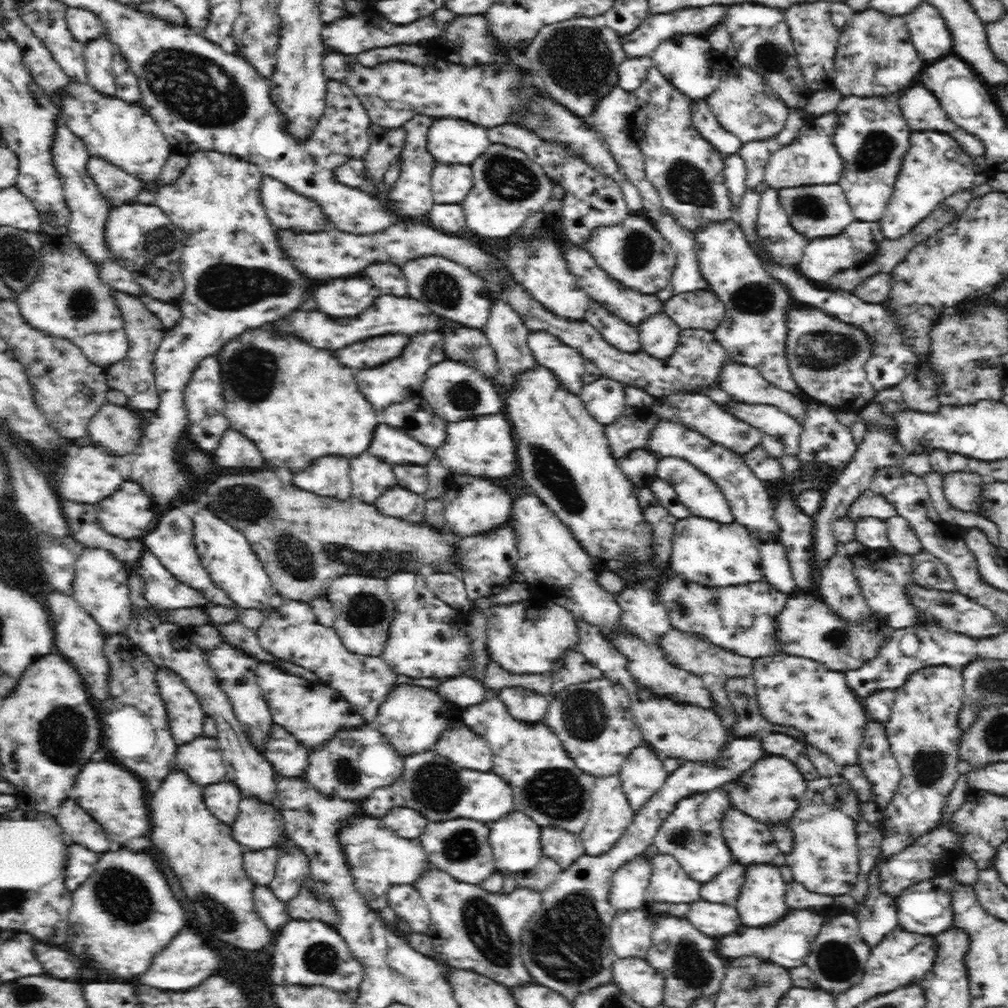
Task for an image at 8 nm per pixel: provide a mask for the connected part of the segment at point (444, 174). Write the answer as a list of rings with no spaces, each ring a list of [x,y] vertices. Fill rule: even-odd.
[[[437,163],[431,183],[435,204],[461,204],[474,188],[474,173],[469,164]]]

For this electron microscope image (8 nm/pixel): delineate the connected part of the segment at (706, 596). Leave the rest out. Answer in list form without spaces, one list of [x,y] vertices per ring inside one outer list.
[[[674,574],[662,587],[657,600],[668,608],[672,627],[698,633],[717,647],[753,659],[783,652],[784,644],[778,639],[778,620],[790,596],[778,592],[771,584],[762,581],[728,588],[706,588]]]

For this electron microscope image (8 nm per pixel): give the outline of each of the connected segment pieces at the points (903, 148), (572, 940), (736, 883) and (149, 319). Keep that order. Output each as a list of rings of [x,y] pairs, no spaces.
[[[895,93],[892,96],[876,95],[874,98],[848,96],[842,98],[836,107],[839,119],[834,142],[842,160],[846,162],[839,185],[844,190],[856,221],[876,222],[884,216],[884,210],[895,191],[904,156],[910,150],[913,130],[904,120],[896,102],[898,96]]]
[[[763,735],[732,738],[718,766],[681,762],[655,795],[635,810],[632,824],[628,825],[612,850],[601,856],[584,854],[559,872],[548,890],[541,893],[541,908],[524,927],[522,934],[520,954],[538,985],[551,988],[573,1002],[581,992],[613,980],[611,971],[619,959],[609,939],[609,926],[617,911],[610,900],[614,872],[634,856],[646,852],[653,844],[662,821],[670,816],[681,798],[720,786],[728,787],[731,781],[737,779],[736,775],[769,756],[763,745]]]
[[[733,863],[725,868],[716,878],[703,883],[702,898],[708,902],[736,905],[740,890],[746,882],[746,865]]]
[[[114,290],[114,298],[116,298],[124,317],[124,328],[129,342],[129,350],[122,360],[109,364],[103,369],[106,385],[110,389],[124,392],[126,398],[128,398],[126,406],[131,409],[136,408],[140,412],[158,410],[160,393],[156,389],[153,364],[160,341],[166,336],[168,328],[161,323],[157,315],[146,308],[140,298],[130,296],[125,292],[118,292],[118,290]]]

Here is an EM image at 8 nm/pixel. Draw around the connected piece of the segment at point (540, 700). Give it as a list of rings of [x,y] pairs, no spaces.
[[[504,687],[504,690],[500,690],[500,699],[510,708],[508,711],[512,713],[512,717],[516,716],[518,720],[526,722],[542,720],[549,704],[549,696],[524,690],[522,687]]]

